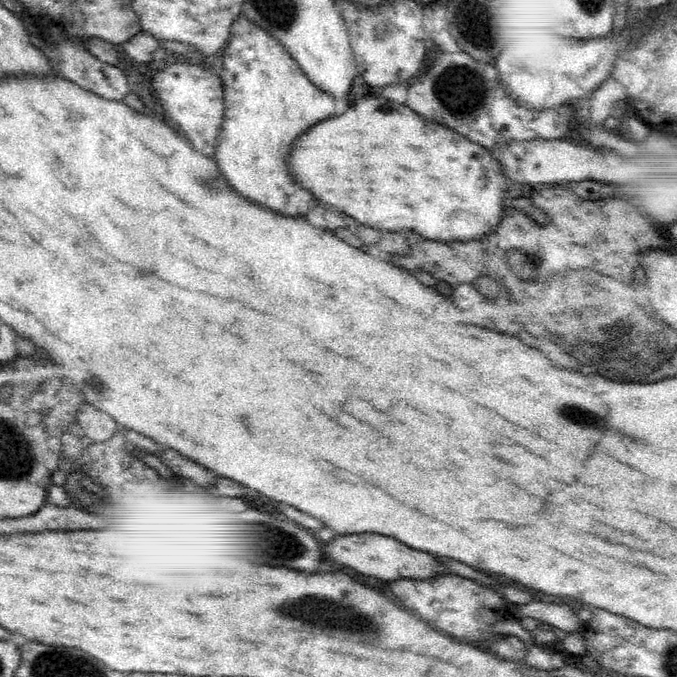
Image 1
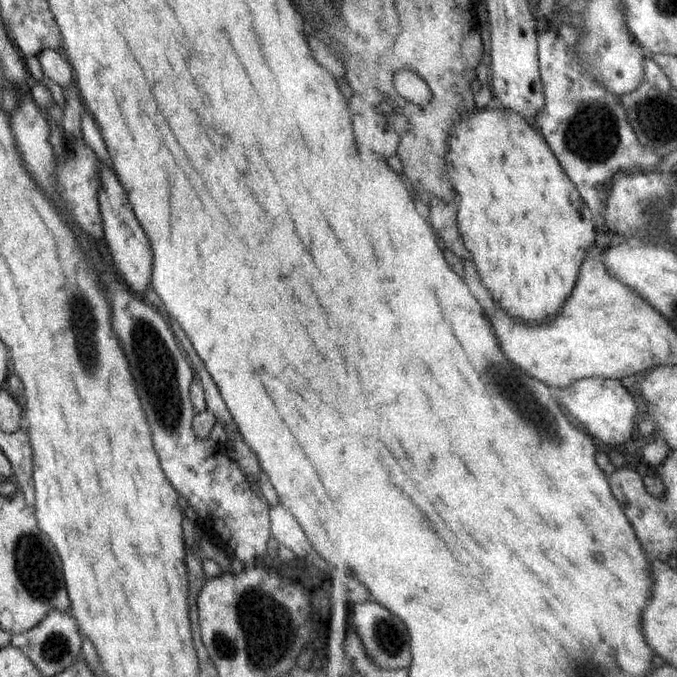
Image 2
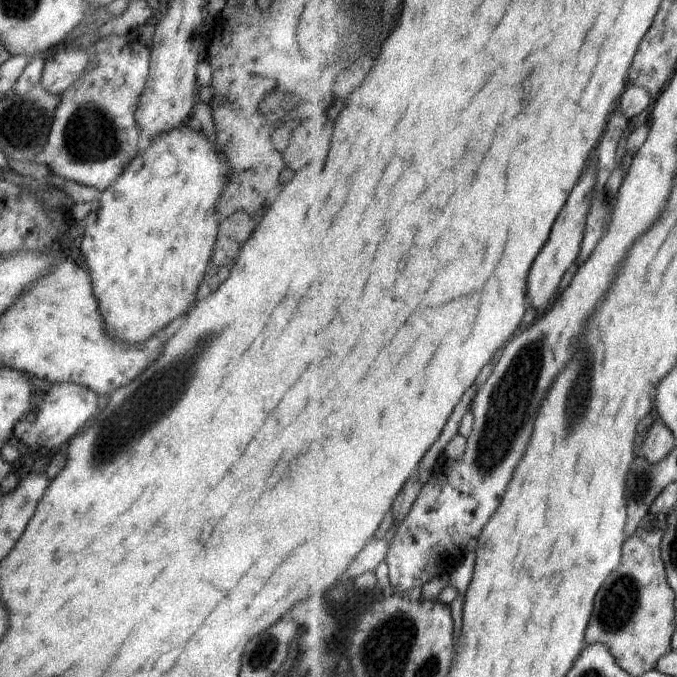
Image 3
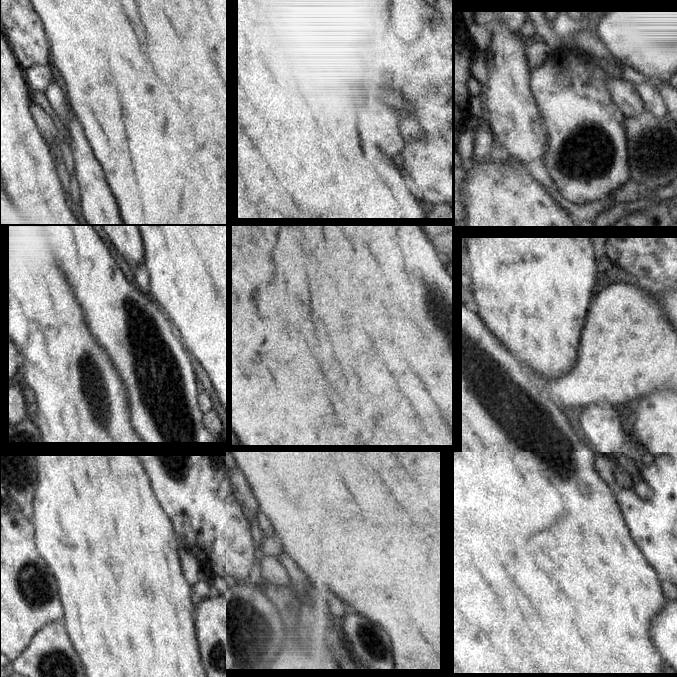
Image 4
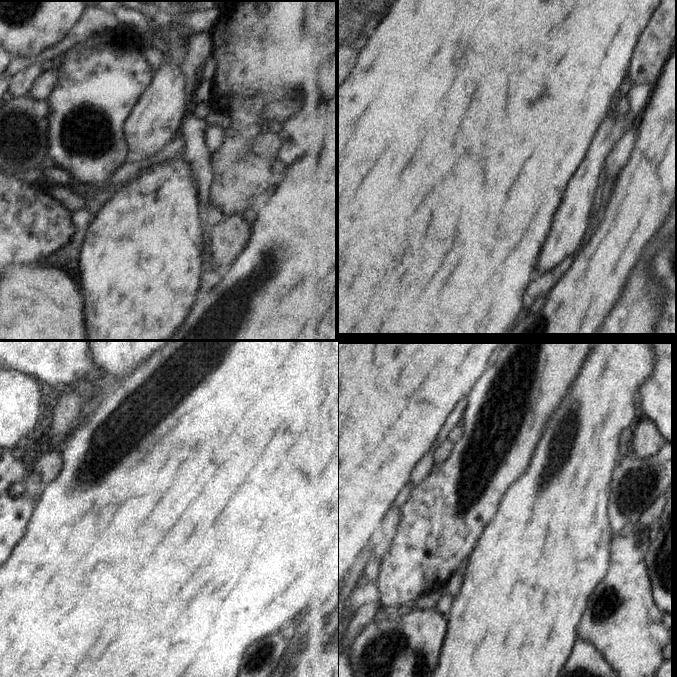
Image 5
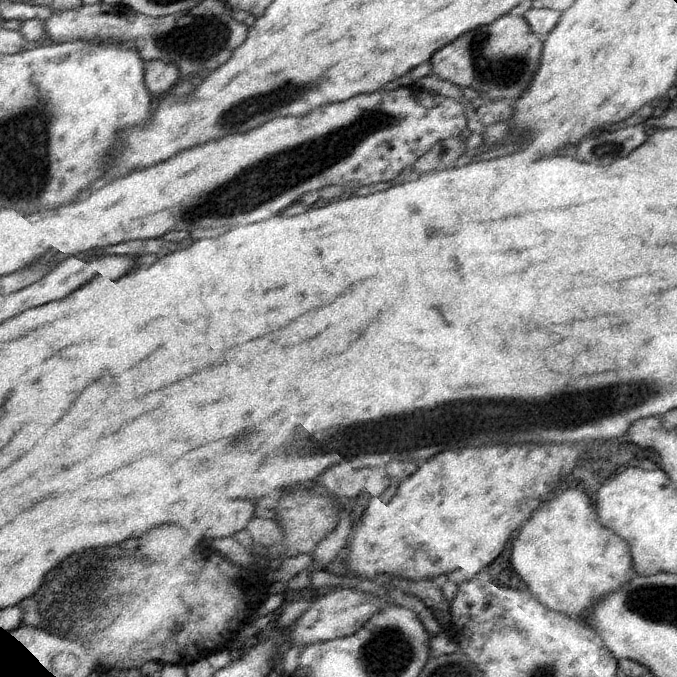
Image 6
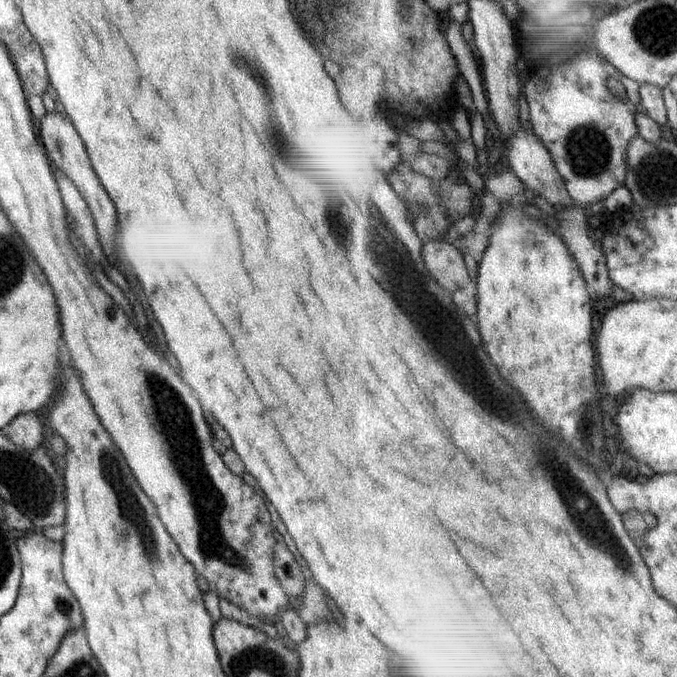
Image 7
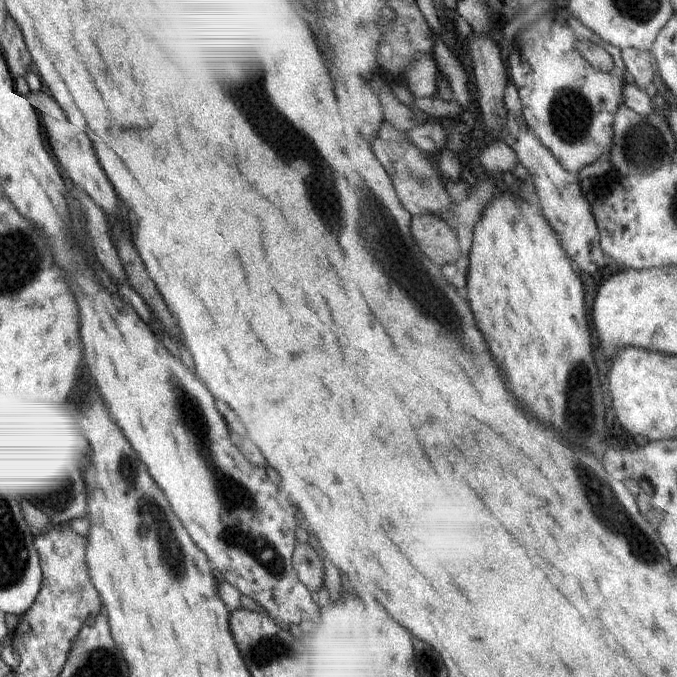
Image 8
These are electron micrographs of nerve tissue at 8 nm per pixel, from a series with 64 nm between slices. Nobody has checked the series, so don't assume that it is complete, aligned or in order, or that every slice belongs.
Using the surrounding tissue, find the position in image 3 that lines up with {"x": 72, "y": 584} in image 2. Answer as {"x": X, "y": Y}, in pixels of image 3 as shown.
{"x": 582, "y": 618}

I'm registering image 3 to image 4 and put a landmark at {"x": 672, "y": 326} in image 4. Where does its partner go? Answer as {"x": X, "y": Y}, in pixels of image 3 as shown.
{"x": 3, "y": 302}

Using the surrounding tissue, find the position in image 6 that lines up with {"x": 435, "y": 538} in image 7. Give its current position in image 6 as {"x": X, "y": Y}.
{"x": 537, "y": 273}

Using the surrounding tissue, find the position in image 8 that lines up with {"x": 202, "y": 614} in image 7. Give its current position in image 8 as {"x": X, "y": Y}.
{"x": 221, "y": 606}

